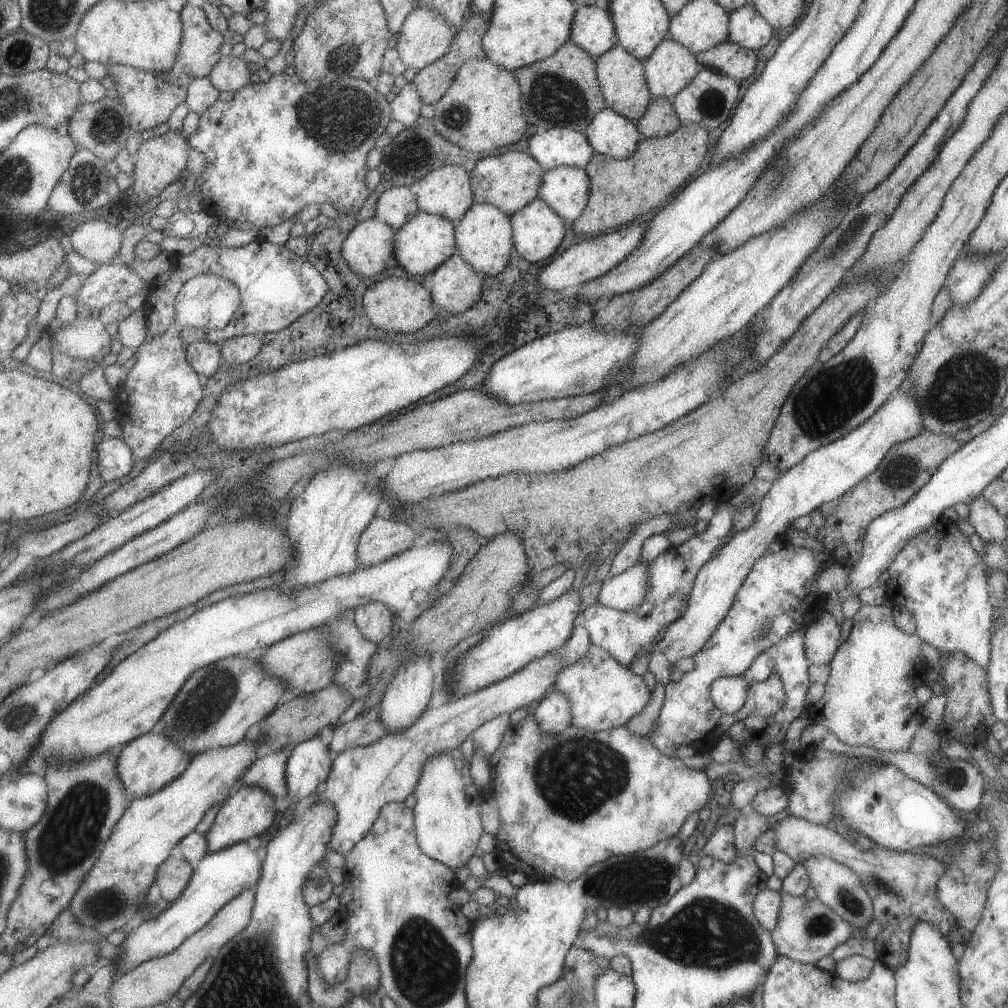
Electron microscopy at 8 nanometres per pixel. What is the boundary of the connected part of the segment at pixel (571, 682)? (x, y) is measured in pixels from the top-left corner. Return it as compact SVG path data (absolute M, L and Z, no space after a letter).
M591 642L575 664L559 673L555 689L565 693L572 702L572 726L589 731L624 726L629 719L644 710L651 694L640 675L635 675L629 667L621 666L607 651Z

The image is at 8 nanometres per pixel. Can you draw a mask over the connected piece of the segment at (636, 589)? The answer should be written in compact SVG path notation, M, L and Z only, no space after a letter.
M635 563L611 578L605 579L600 586L597 602L604 607L628 611L644 602L647 586L647 563Z

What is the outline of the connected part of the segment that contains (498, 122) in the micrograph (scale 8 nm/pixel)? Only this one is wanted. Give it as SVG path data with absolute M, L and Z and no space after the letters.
M489 57L481 60L471 59L463 64L453 86L439 102L433 104L433 107L435 115L432 121L435 123L436 129L453 144L471 152L488 153L489 150L495 150L501 146L517 144L529 128L522 103L522 88L516 73L493 62L493 59Z

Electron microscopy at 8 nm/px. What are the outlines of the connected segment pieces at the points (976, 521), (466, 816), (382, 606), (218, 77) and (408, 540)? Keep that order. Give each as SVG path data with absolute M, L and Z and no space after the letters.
M982 495L969 504L967 522L973 526L978 537L985 543L1005 546L1007 529L1005 519L989 504Z
M454 748L437 755L435 759L429 760L427 767L424 768L420 783L417 785L416 794L418 803L414 808L416 816L416 829L418 840L425 854L433 857L439 862L449 865L453 870L466 866L467 862L473 858L473 854L479 848L479 840L485 834L484 820L482 819L482 804L487 800L488 788L480 789L471 776L469 762L465 760L461 748Z
M373 601L356 607L354 614L363 636L379 645L393 632L392 612L384 602Z
M229 54L227 57L222 57L209 77L221 91L230 90L236 93L247 86L254 76L255 74L251 74L249 70L248 62L242 57Z
M375 517L360 538L359 562L361 569L391 560L413 548L415 530L405 520Z

